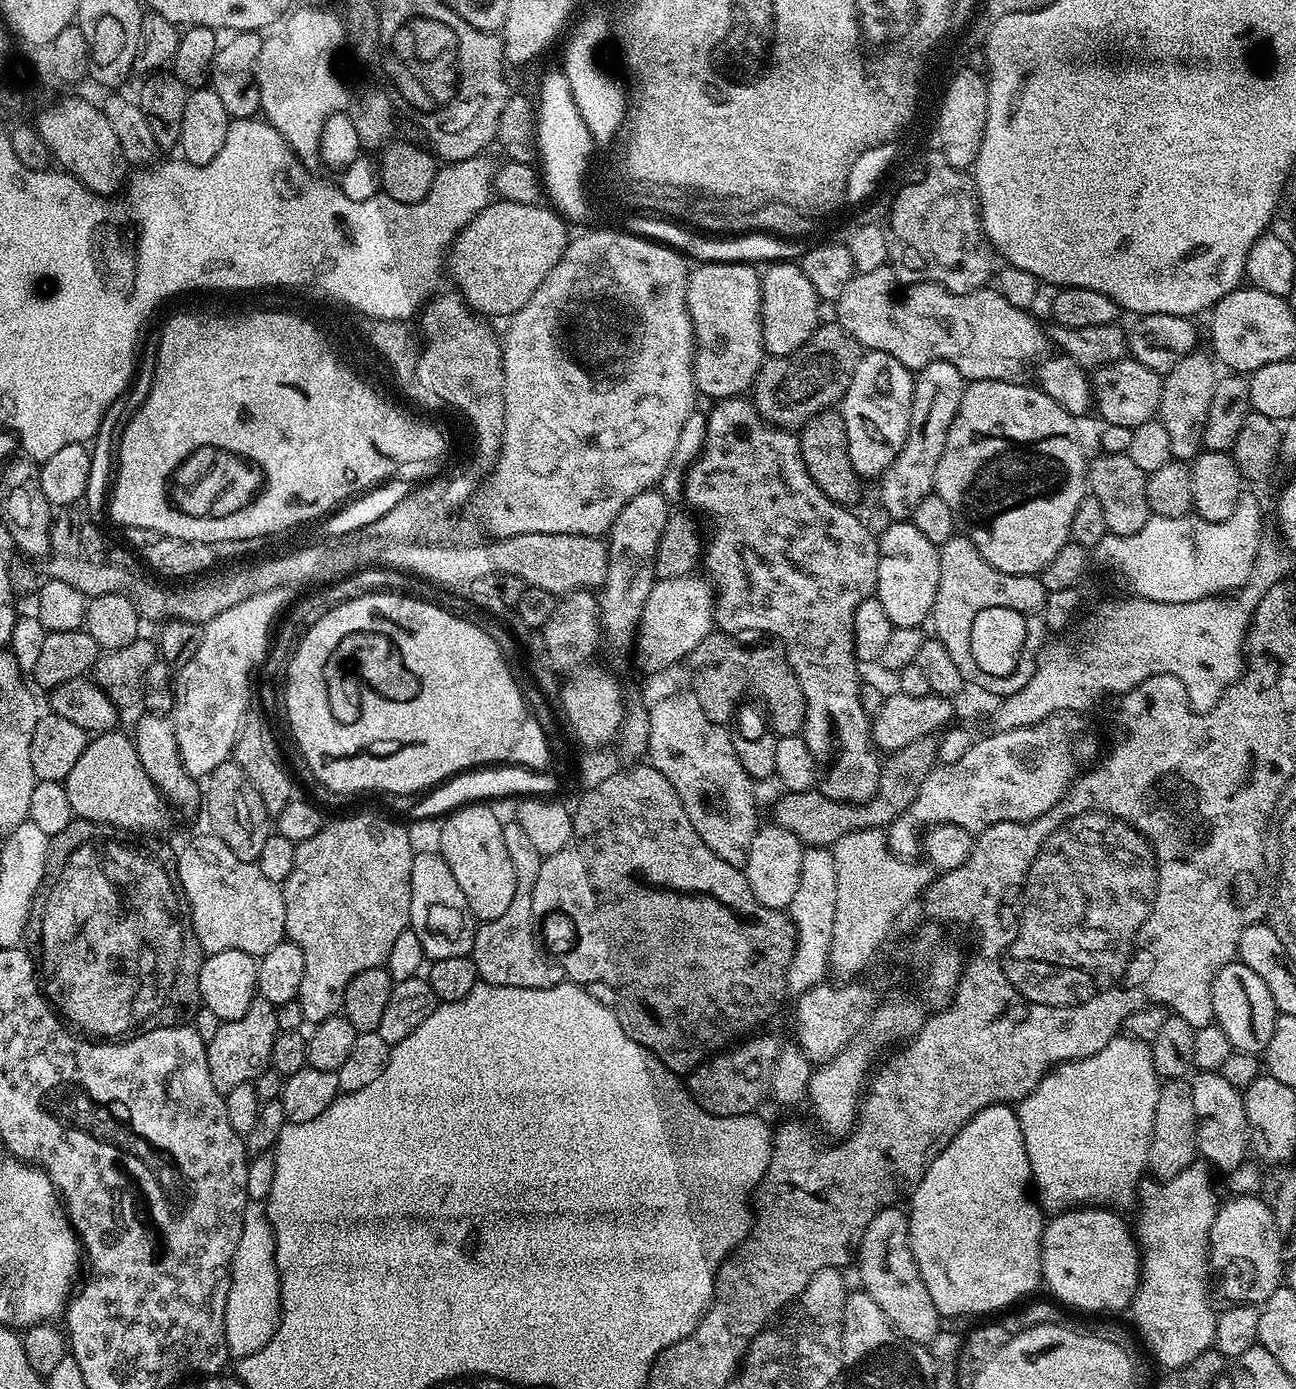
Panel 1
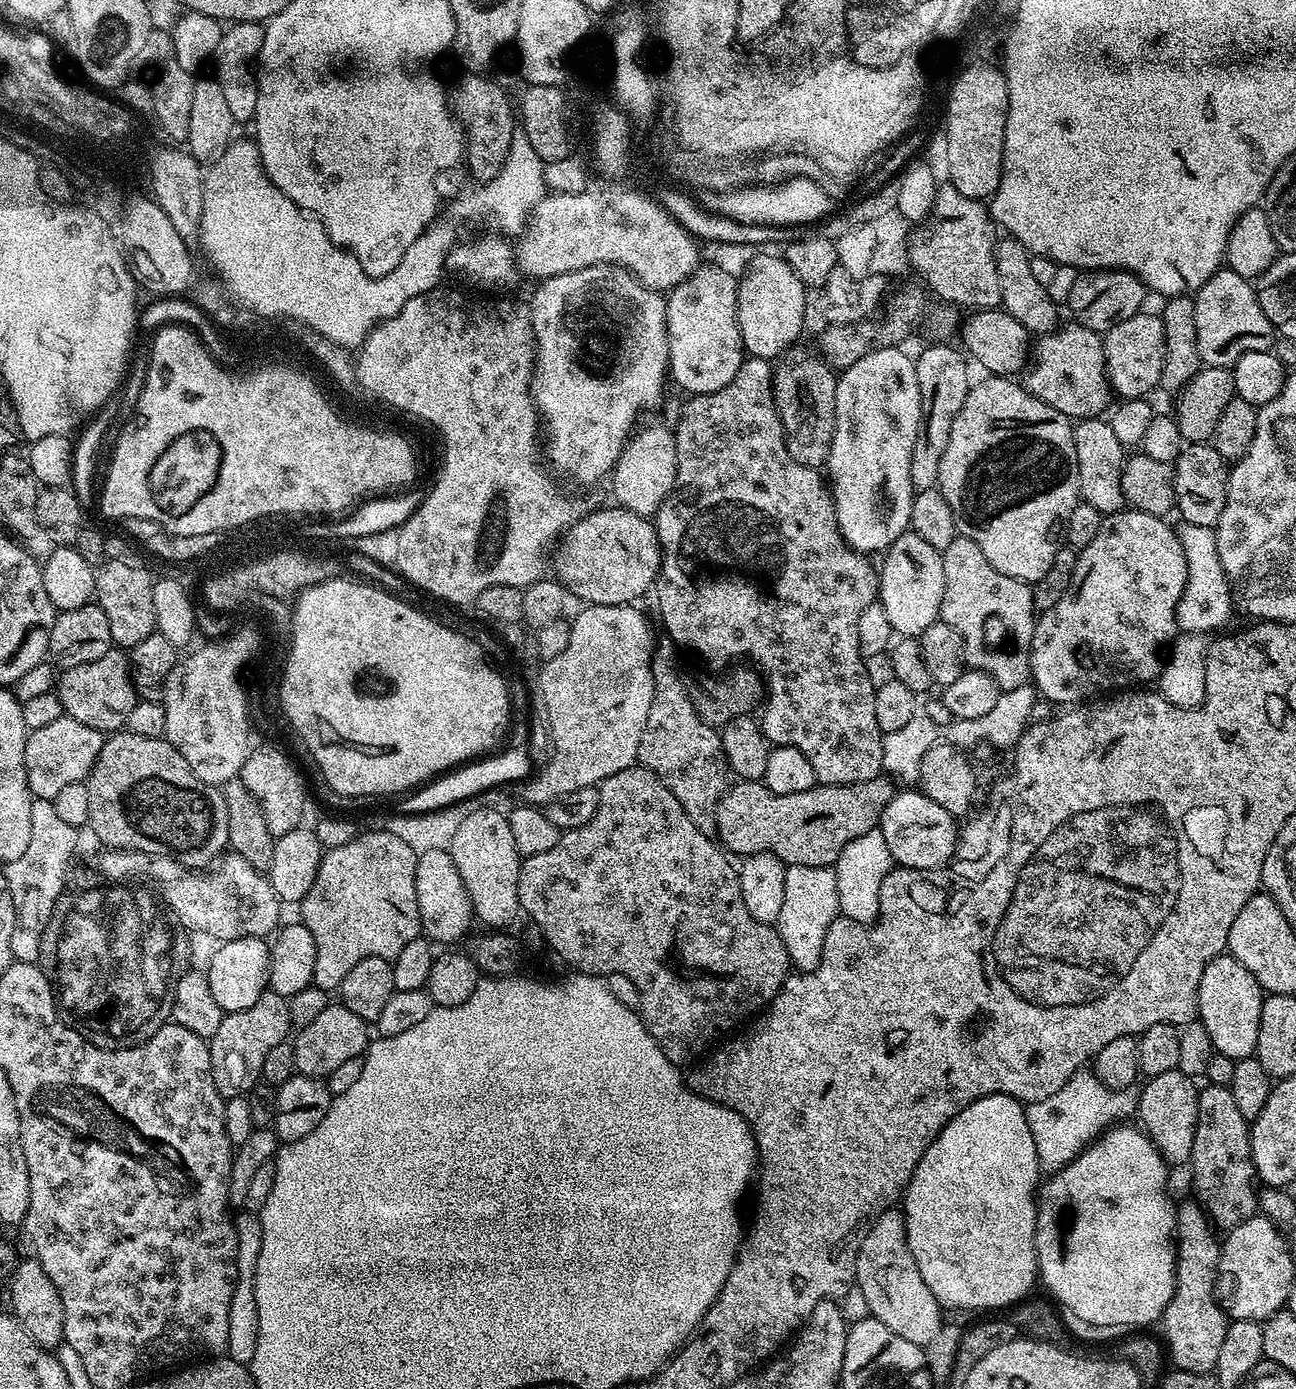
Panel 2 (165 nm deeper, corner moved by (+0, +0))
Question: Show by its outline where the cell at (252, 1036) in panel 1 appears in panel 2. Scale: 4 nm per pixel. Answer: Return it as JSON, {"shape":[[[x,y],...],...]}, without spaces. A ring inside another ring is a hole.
{"shape":[[[271,990],[264,991],[262,998],[258,998],[254,1006],[225,1014],[222,1023],[218,1025],[218,1031],[208,1041],[212,1077],[220,1095],[225,1098],[242,1096],[255,1084],[261,1083],[262,1062],[266,1054],[270,1054],[274,1046],[285,1043],[293,1028],[288,997]]]}

